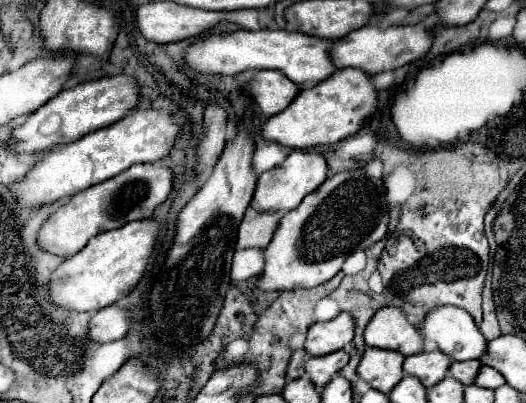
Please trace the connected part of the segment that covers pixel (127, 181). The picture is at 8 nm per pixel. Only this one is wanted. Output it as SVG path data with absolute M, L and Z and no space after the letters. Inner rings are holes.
M162 162L134 164L134 168L128 168L126 172L114 178L74 194L66 204L58 206L56 212L44 222L38 234L40 246L52 254L68 258L80 252L80 248L84 248L88 240L100 232L120 228L132 220L150 218L154 208L168 198L172 190L172 176L174 176L172 170Z

